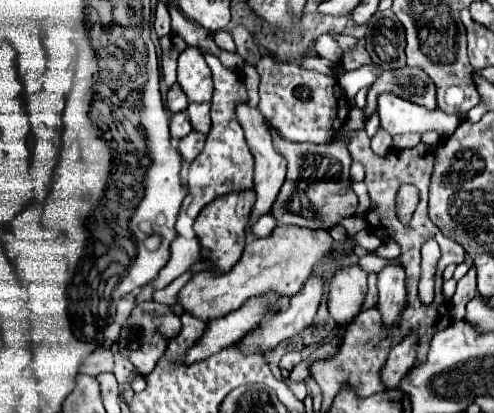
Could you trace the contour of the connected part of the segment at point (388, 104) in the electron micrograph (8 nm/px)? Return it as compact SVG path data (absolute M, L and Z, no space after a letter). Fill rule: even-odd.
M393 92L379 94L377 112L381 118L381 126L391 136L405 134L405 132L423 134L427 130L437 130L443 138L447 138L459 126L459 116L449 116L449 114L443 114L441 110L429 112L423 106L411 104L409 100L395 96Z

